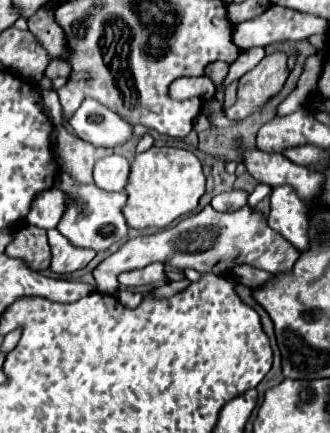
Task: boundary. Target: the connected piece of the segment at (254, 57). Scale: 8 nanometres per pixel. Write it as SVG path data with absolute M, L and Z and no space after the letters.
M250 48L247 50L242 50L240 56L236 58L236 62L230 66L228 70L228 76L224 78L224 86L240 80L240 76L244 76L244 72L252 70L264 56L264 48Z

